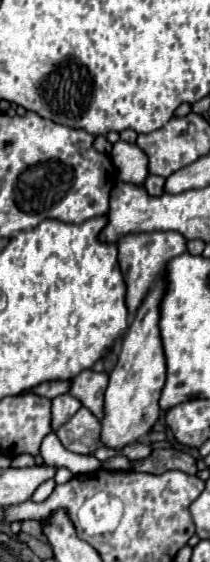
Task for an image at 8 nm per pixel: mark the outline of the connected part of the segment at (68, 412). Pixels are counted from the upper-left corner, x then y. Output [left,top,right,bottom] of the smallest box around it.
[52,393,82,429]

